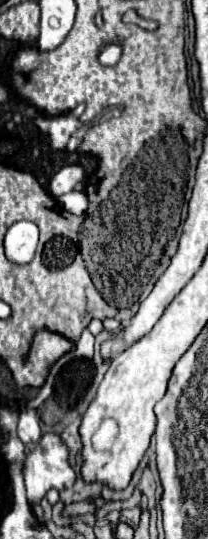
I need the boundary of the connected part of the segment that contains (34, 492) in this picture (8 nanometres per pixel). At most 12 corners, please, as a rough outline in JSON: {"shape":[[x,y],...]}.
{"shape":[[45,434],[23,466],[27,500],[71,488],[67,448]]}

